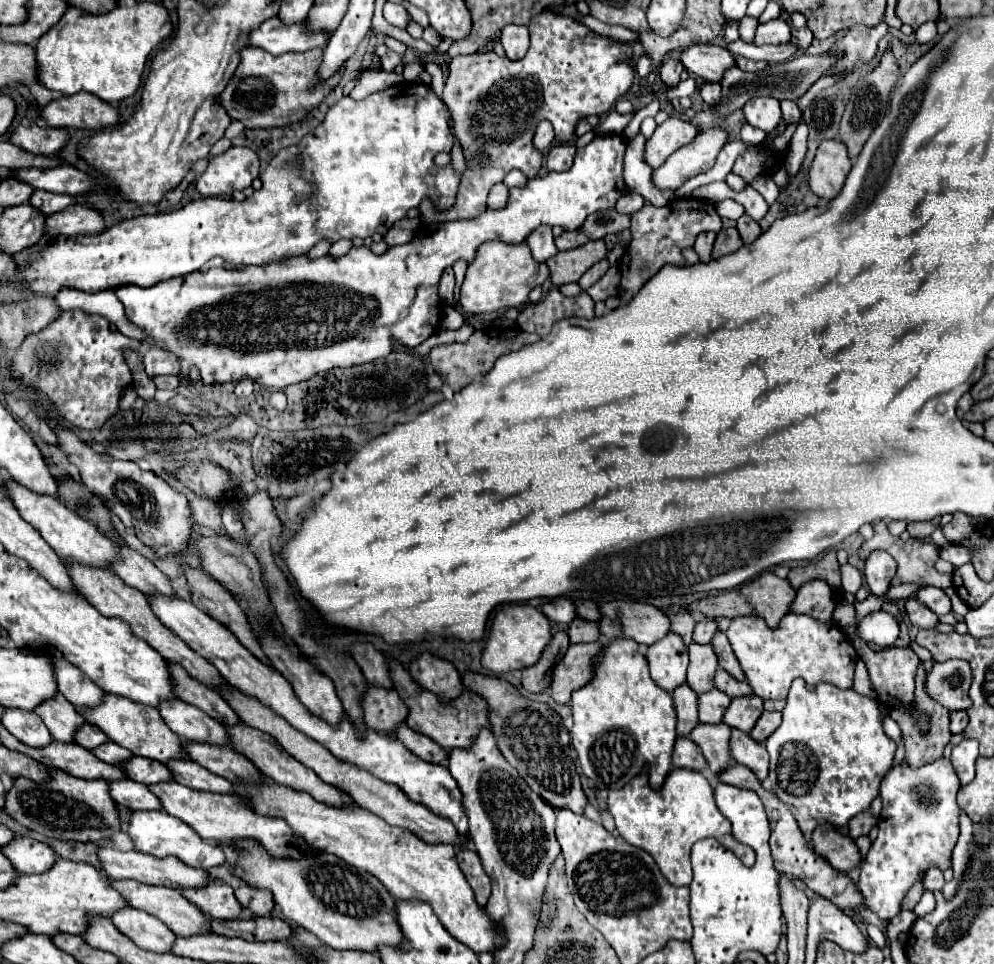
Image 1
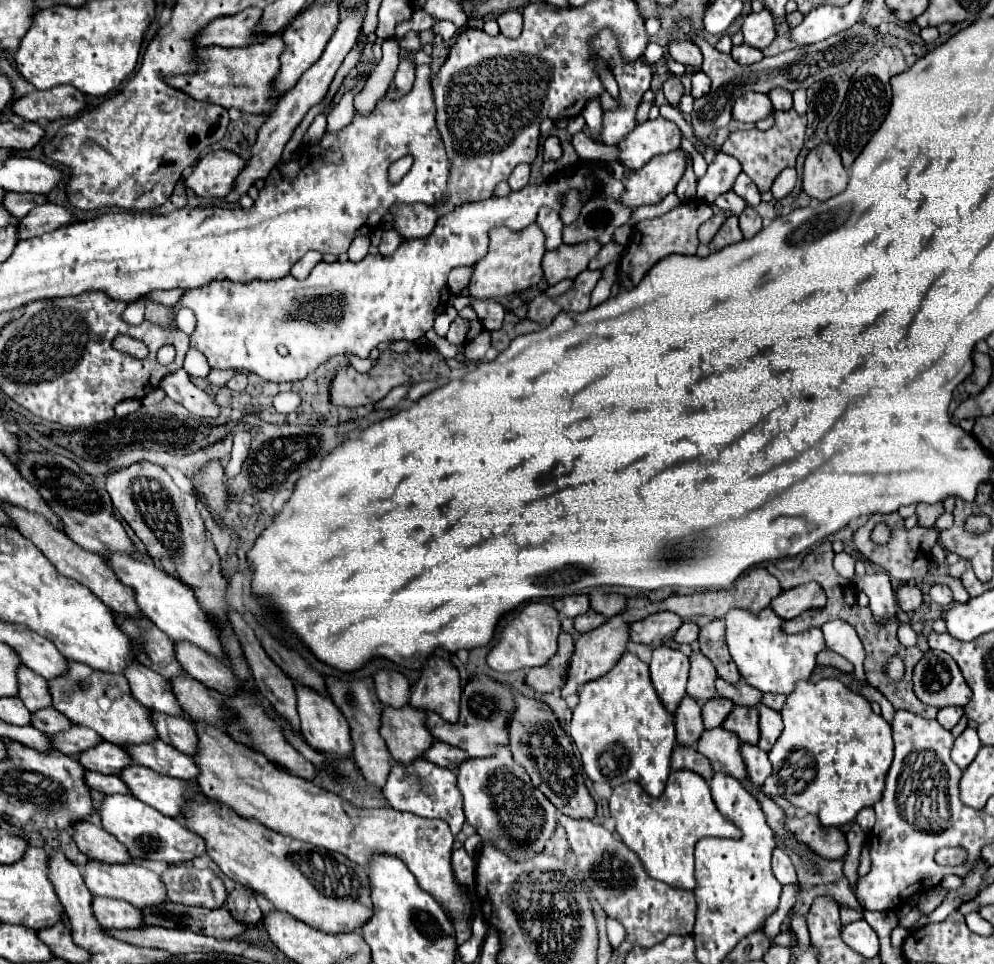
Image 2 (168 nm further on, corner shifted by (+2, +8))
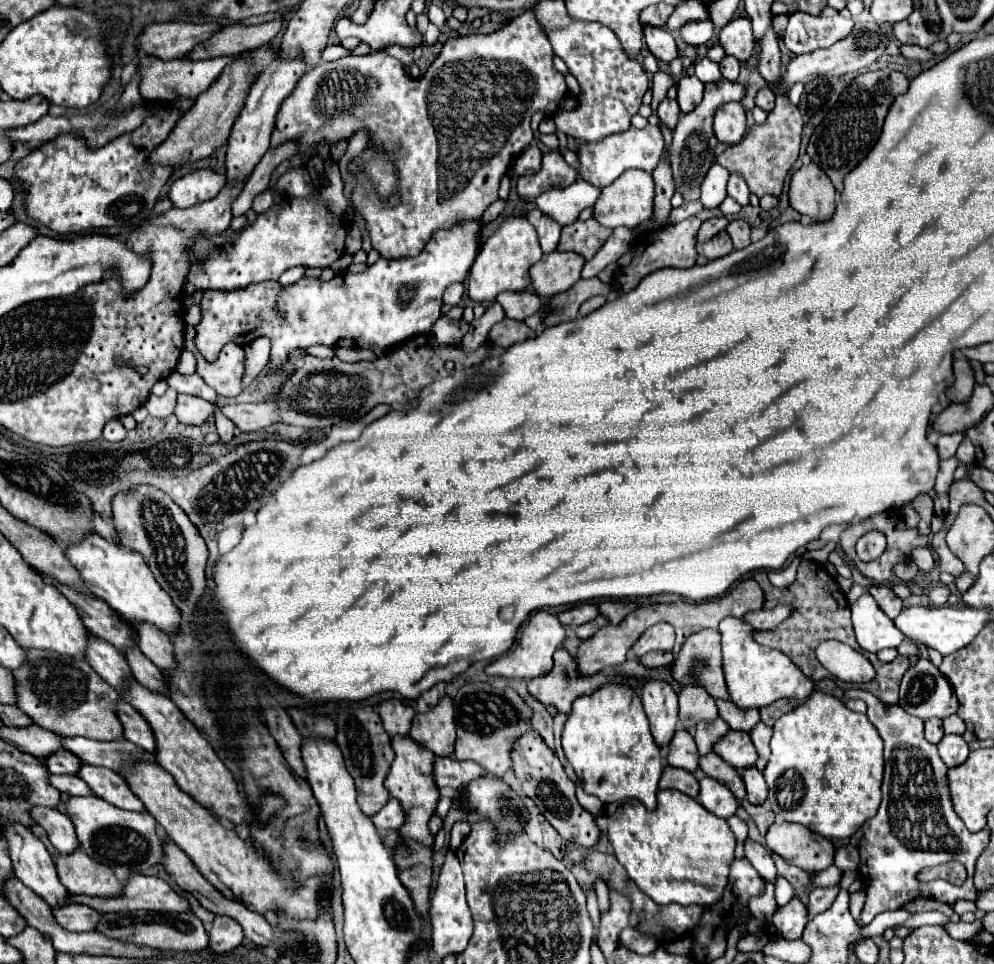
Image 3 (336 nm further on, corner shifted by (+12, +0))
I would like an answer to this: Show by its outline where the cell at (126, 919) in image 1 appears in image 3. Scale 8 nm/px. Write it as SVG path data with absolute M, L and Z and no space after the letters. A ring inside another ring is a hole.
M65 904L53 912L57 922L71 932L91 932L103 918L101 912L85 904Z

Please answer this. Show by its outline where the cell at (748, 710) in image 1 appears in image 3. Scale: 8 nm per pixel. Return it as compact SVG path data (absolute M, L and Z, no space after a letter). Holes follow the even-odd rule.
M729 730L723 738L715 742L713 750L719 756L723 756L723 760L727 760L731 766L735 766L737 770L753 766L757 760L757 752L751 742L751 736L739 730Z

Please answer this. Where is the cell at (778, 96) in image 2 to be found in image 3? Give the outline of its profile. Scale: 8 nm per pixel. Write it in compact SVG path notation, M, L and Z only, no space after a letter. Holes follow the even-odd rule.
M761 88L757 92L757 98L755 98L755 104L761 108L761 110L771 110L775 106L775 92L771 88Z

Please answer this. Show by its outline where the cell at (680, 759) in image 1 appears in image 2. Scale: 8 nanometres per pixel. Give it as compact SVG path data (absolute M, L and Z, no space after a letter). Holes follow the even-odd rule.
M677 746L673 750L671 770L691 770L705 780L709 780L713 776L709 760L705 756L701 756L695 748L687 748L687 746Z

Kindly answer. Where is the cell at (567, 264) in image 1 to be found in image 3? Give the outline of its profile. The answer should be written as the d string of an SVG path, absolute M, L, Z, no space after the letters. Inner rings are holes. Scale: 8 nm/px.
M551 252L531 266L533 288L541 298L551 298L559 292L569 290L579 278L585 258L575 252Z

